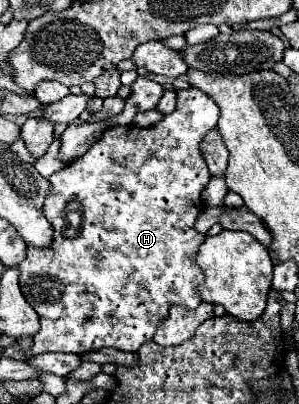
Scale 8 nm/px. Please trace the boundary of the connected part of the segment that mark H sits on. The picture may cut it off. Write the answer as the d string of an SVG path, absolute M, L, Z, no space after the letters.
M197 88L177 90L177 106L171 114L163 116L161 122L157 122L155 126L149 126L149 128L139 128L139 126L107 128L103 132L103 136L81 158L73 160L69 166L65 166L63 170L55 172L49 178L51 190L47 192L47 198L43 204L43 214L47 216L47 220L53 226L51 246L43 248L43 250L35 248L35 246L27 246L27 258L19 264L21 292L27 298L27 302L33 306L33 310L39 314L39 322L41 322L41 330L33 336L33 348L27 354L27 358L33 358L35 354L43 354L43 352L83 354L83 352L99 350L105 346L117 348L123 352L137 352L141 348L141 344L149 342L155 336L157 326L161 324L161 320L165 320L165 316L173 304L181 304L187 308L197 308L201 304L201 298L197 294L197 286L199 286L197 278L201 276L201 270L193 262L193 256L197 254L205 236L201 236L195 230L195 220L197 220L199 212L203 210L201 192L207 186L207 182L211 180L211 174L207 170L207 162L201 156L199 144L205 138L205 134L217 126L217 120L219 120L219 108L209 96L205 96L205 92L201 92Z

